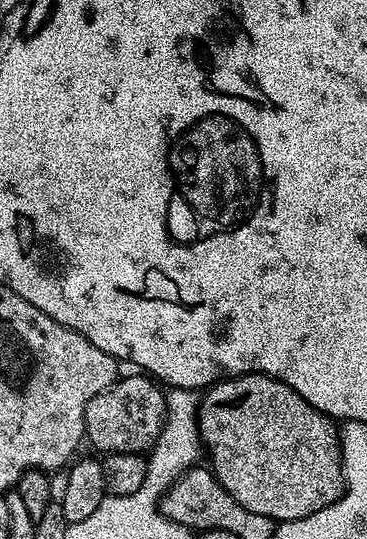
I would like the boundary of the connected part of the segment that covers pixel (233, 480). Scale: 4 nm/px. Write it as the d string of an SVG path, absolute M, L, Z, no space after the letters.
M261 373L235 375L233 379L224 379L220 383L213 384L201 396L198 405L198 429L202 433L202 441L208 455L210 451L210 460L208 460L210 470L214 472L220 485L224 485L224 489L228 489L228 493L232 493L232 497L236 497L236 501L240 501L240 505L244 505L244 509L252 509L252 513L264 513L264 517L275 521L303 519L328 505L332 505L346 490L346 478L342 472L342 440L335 420L322 411L318 411L312 405L308 405L308 401L304 401L304 397L300 397L300 393L296 393L278 379L273 379L271 375Z

